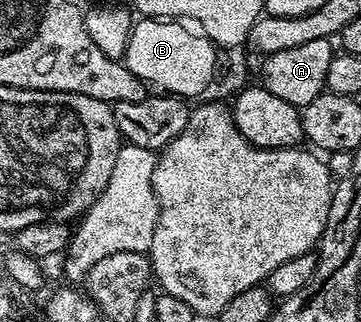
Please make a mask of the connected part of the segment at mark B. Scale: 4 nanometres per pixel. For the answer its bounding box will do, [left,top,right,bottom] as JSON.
[123,18,219,98]

